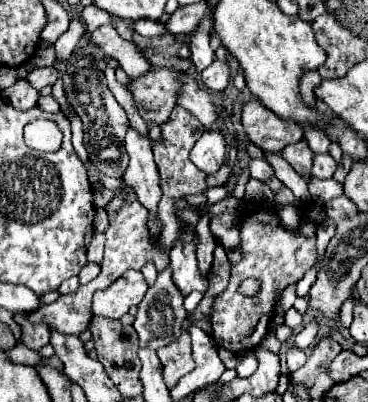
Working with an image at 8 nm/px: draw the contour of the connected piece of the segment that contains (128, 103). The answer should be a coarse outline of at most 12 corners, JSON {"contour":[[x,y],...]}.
{"contour":[[110,84],[108,87],[127,113],[130,126],[148,136],[146,122],[127,86]]}

